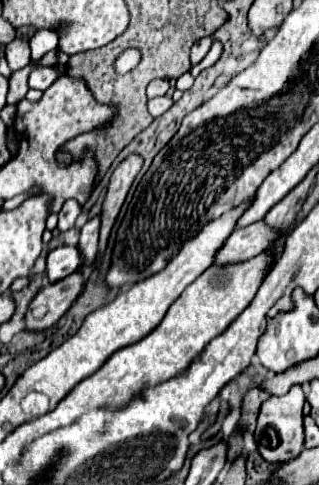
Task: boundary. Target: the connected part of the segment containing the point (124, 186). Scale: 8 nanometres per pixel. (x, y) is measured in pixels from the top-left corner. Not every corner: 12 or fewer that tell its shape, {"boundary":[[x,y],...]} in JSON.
{"boundary":[[128,155],[112,173],[102,203],[100,249],[142,169],[140,155]]}

